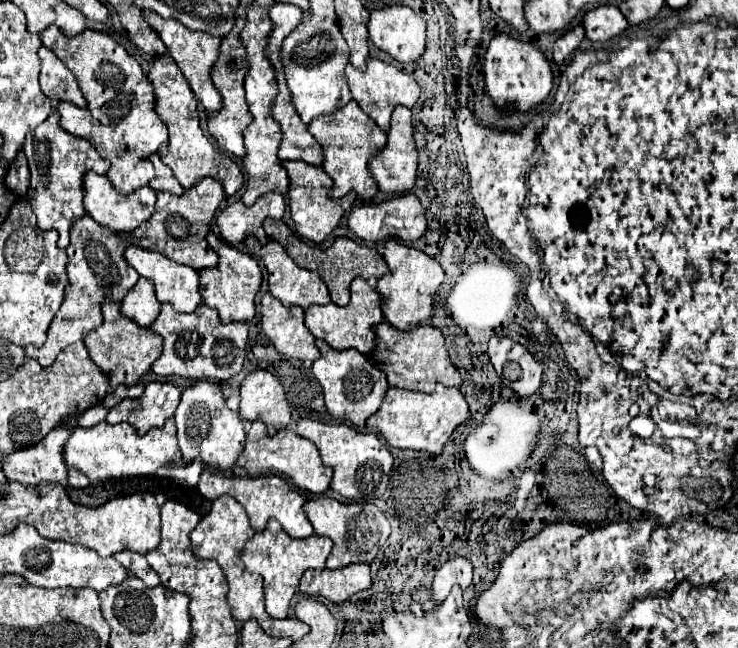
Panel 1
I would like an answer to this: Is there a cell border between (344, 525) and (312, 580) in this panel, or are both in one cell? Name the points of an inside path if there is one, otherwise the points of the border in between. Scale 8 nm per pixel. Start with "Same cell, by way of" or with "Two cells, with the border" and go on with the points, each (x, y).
Two cells, with the border (326, 568), (333, 570), (340, 569), (341, 567), (346, 567), (347, 565), (355, 563), (370, 564)

